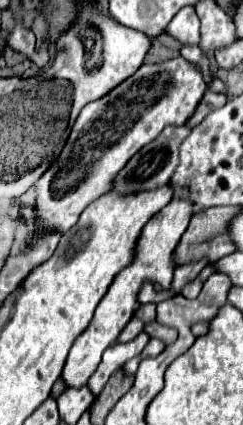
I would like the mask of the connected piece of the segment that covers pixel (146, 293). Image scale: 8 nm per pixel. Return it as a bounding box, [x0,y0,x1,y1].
[137,282,176,304]

